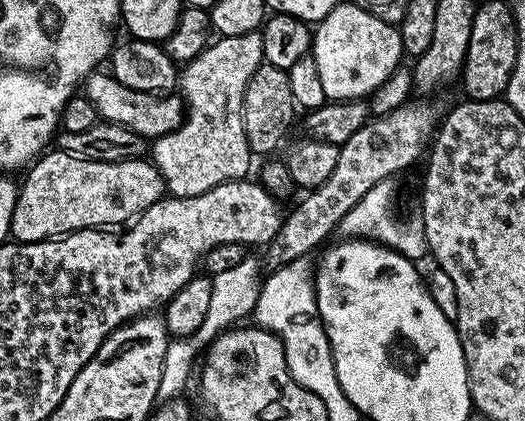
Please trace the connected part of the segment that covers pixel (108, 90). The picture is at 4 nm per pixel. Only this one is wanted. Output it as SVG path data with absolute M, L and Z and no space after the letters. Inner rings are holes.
M102 69L95 70L94 74L88 76L84 84L84 94L88 101L92 101L92 105L105 122L132 129L146 141L172 133L186 117L186 105L181 94L140 93L136 89L128 89L128 85L120 85L120 81L116 81L113 75Z

